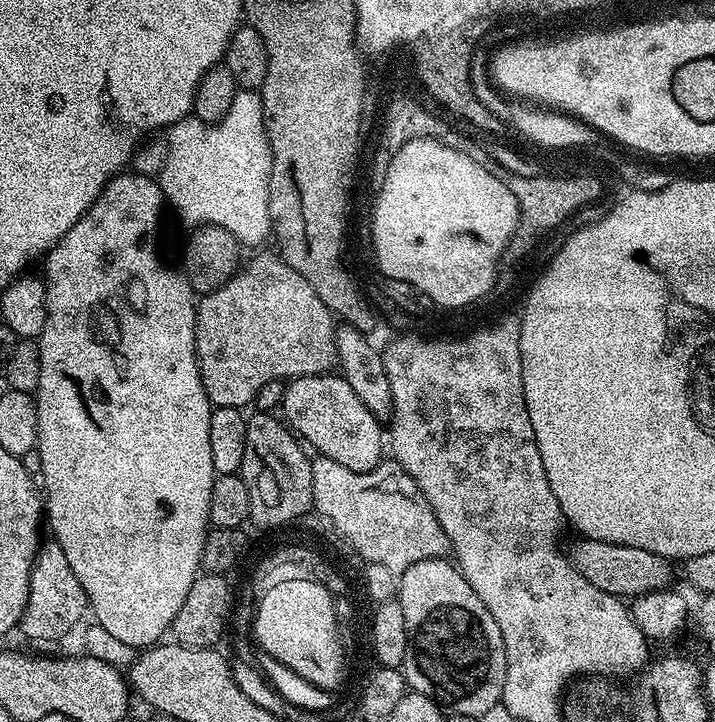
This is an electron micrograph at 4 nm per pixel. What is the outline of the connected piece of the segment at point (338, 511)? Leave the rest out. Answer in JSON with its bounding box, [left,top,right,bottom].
[312,455,450,574]

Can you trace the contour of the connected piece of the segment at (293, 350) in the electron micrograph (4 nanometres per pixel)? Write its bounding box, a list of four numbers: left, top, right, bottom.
[196,254,338,409]

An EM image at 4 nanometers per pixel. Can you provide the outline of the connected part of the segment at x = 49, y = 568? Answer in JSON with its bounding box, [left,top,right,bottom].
[19,542,89,640]

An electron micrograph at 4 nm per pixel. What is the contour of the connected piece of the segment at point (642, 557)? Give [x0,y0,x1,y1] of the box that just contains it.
[570,538,673,598]

